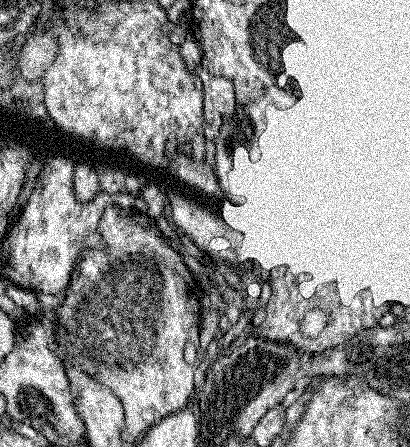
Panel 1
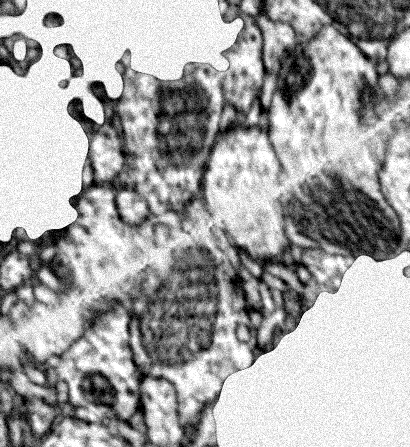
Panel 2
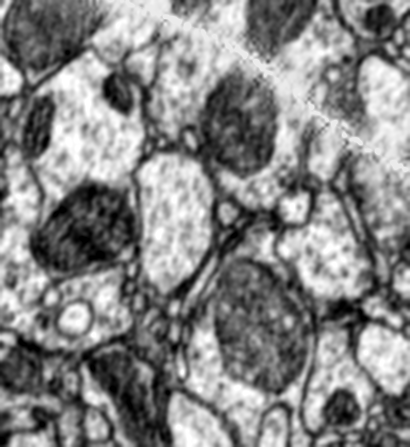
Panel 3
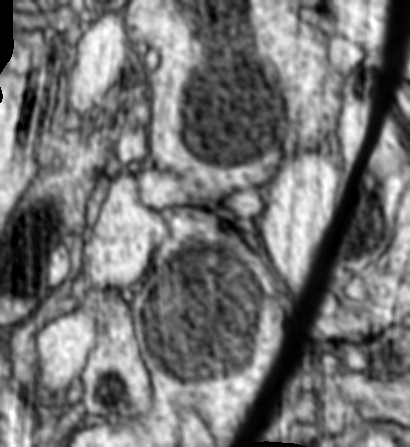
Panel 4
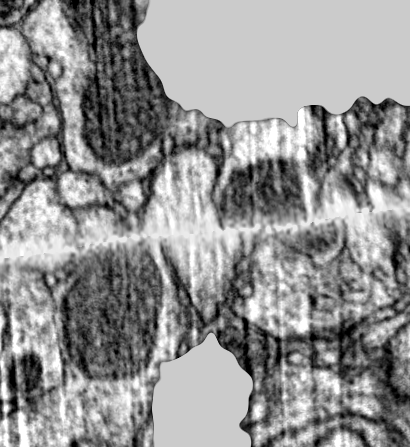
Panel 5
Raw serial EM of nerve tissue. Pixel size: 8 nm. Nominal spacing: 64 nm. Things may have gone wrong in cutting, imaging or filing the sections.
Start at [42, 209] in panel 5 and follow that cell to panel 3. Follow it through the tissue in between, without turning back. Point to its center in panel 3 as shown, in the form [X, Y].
[332, 268]

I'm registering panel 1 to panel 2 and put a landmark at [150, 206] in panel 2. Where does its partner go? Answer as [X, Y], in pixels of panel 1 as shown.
[104, 183]

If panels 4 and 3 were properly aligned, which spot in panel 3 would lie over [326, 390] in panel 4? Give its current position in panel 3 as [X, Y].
[77, 406]

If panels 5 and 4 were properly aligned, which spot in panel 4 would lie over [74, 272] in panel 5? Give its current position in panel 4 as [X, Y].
[147, 283]

